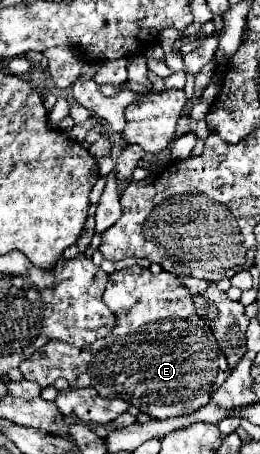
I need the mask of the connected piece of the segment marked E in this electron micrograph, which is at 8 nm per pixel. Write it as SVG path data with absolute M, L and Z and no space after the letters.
M130 266L124 270L116 270L110 274L110 282L102 296L105 304L118 316L118 326L98 342L74 348L66 342L46 342L40 350L36 350L26 362L22 362L20 372L30 382L46 382L52 386L56 378L66 378L72 388L94 386L100 396L120 398L130 406L136 406L140 412L146 412L152 418L166 420L174 416L188 416L206 406L218 386L224 384L230 374L230 366L226 356L218 348L218 342L212 330L194 314L192 294L178 280L178 276L170 272L152 274L148 268Z

